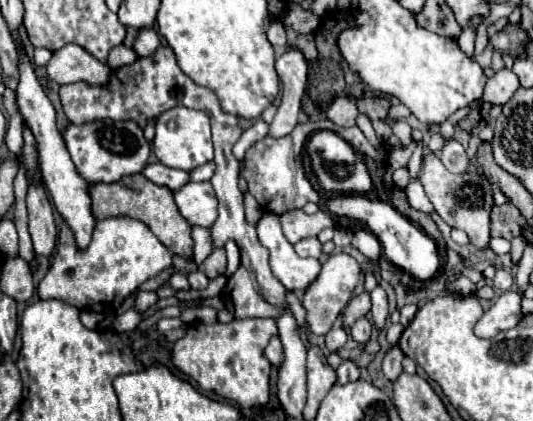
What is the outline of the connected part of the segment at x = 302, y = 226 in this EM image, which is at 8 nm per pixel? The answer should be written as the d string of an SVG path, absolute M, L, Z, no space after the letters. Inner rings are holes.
M291 210L281 214L281 224L283 224L283 234L291 244L297 244L303 238L317 236L325 228L335 228L335 220L319 210L315 214L305 214L303 210Z

